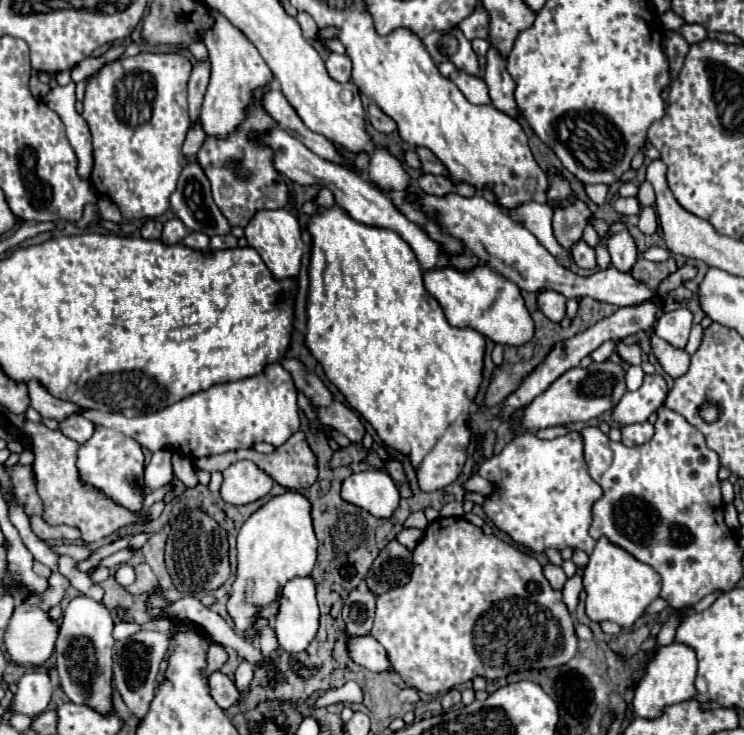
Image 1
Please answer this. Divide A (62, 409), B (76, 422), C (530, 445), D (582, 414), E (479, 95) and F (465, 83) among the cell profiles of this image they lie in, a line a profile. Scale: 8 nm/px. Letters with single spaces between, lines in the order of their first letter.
A
B
C
D
E F

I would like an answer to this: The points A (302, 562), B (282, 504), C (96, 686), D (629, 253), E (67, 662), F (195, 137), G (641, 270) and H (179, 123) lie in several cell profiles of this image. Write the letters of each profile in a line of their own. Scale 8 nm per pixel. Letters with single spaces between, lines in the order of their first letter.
A B
C E
D
F
G
H

